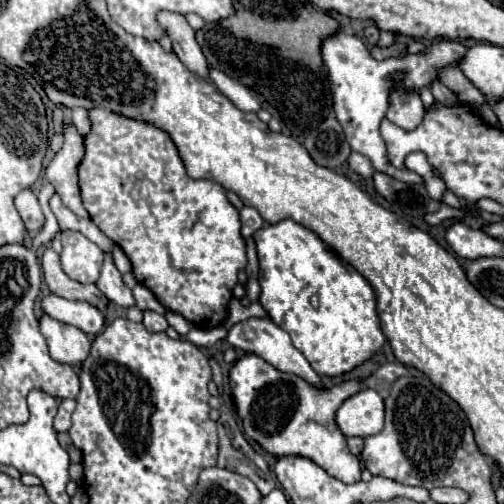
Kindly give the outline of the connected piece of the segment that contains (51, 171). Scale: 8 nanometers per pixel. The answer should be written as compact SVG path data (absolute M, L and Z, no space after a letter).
M64 123L62 127L64 135L64 145L62 149L54 155L54 159L46 167L46 179L54 185L56 193L60 195L62 203L76 215L88 217L88 211L82 205L80 191L78 191L78 175L76 167L84 157L84 145L82 137L76 131L72 123Z

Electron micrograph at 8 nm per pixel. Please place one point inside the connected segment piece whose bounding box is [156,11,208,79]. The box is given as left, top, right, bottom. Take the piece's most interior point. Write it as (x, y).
(176, 27)

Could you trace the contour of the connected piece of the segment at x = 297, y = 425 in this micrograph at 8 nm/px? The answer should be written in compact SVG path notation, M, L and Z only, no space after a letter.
M254 353L244 355L230 369L230 385L244 433L260 443L268 453L302 455L320 465L342 483L360 481L360 461L346 447L346 437L334 423L334 413L344 399L362 389L360 379L348 379L332 387L314 387L292 373L282 373Z

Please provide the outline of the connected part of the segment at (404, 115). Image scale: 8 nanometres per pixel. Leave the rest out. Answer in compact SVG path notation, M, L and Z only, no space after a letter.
M394 87L390 91L390 107L386 117L392 123L410 131L420 125L422 115L424 115L424 105L416 91L404 91L400 87Z

